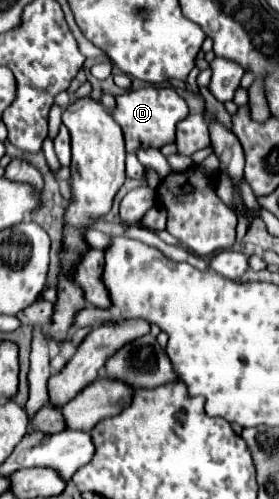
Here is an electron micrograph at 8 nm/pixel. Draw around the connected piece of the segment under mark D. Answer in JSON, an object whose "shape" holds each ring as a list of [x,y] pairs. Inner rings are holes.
{"shape":[[[143,87],[137,91],[125,91],[115,97],[115,107],[109,111],[111,117],[121,125],[125,135],[127,153],[137,153],[139,147],[161,149],[175,141],[175,127],[189,115],[187,103],[171,87]]]}

